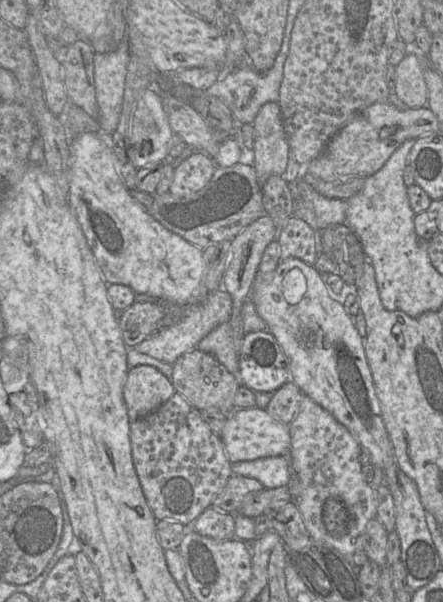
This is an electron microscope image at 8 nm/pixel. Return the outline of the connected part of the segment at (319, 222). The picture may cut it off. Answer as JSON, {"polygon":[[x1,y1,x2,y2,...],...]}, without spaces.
{"polygon":[[303,178,297,180,299,196,293,202,293,216,305,221,313,230,346,224,347,200,328,198,318,193]]}

